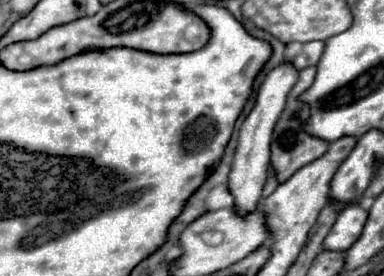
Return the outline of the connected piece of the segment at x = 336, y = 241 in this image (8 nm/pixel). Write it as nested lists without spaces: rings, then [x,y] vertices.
[[[350,204],[340,212],[338,220],[334,222],[330,234],[324,240],[324,248],[346,252],[360,238],[366,220],[368,210],[364,210],[360,204]]]

